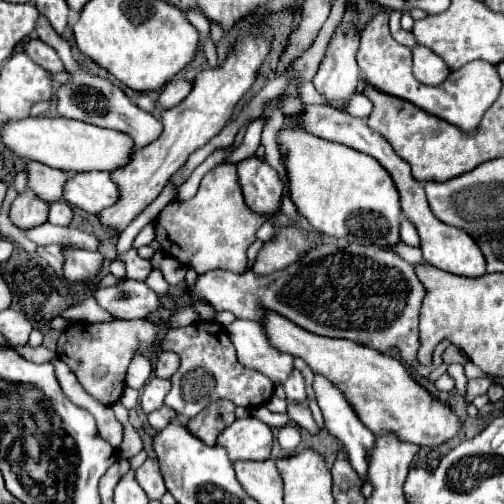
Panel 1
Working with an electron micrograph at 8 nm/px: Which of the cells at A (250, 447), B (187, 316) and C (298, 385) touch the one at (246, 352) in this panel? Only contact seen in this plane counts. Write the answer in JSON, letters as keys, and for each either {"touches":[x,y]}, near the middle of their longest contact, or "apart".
{"A":"apart","B":"apart","C":{"touches":[289,376]}}

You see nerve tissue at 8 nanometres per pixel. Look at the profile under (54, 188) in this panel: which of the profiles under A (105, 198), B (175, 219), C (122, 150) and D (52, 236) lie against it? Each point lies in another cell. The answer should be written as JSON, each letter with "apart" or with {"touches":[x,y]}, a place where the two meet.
{"A":{"touches":[65,185]},"B":"apart","C":{"touches":[50,166]},"D":"apart"}

